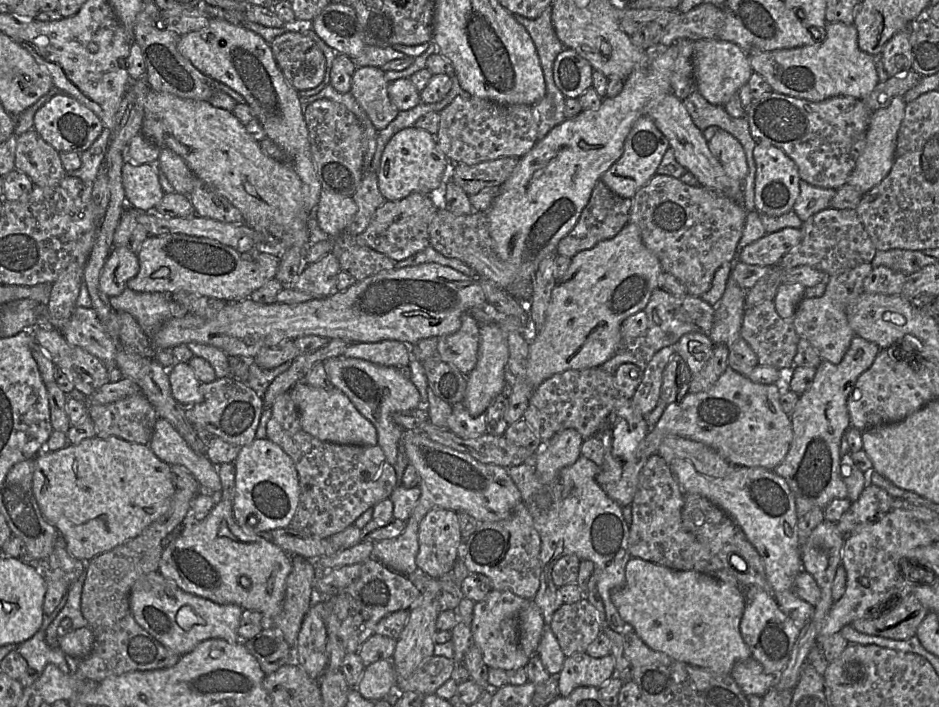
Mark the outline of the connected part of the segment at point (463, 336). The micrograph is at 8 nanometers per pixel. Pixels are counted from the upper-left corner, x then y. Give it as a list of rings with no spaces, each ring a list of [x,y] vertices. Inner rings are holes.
[[[470,312],[464,313],[461,320],[460,329],[453,334],[425,338],[408,345],[411,356],[420,362],[427,359],[441,360],[468,376],[477,363],[480,334],[478,323]]]

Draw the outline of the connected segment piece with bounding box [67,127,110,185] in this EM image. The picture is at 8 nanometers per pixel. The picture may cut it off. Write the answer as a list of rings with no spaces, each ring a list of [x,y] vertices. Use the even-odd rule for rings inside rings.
[[[104,127],[92,145],[80,153],[80,168],[67,172],[67,175],[77,177],[86,184],[93,184],[99,174],[99,170],[101,172],[101,168],[104,164],[104,158],[109,144],[109,136],[110,130]]]

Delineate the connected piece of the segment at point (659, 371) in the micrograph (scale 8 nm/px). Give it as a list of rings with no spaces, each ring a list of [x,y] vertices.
[[[673,346],[664,347],[652,357],[644,369],[640,385],[630,398],[634,410],[643,417],[646,417],[660,400],[663,371],[674,354]]]

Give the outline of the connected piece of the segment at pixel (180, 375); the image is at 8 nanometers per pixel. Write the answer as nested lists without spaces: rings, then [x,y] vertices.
[[[175,362],[169,369],[169,382],[173,397],[182,406],[194,406],[203,400],[201,382],[188,362]]]

